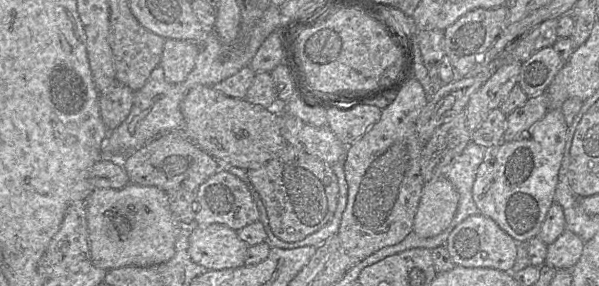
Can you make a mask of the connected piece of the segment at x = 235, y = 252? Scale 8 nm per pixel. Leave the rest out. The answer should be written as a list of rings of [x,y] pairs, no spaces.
[[[223,224],[193,225],[189,228],[188,253],[193,262],[207,270],[236,268],[244,265],[248,245],[242,241],[237,232]]]

